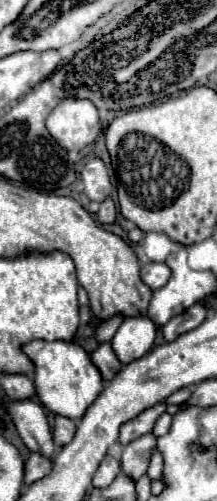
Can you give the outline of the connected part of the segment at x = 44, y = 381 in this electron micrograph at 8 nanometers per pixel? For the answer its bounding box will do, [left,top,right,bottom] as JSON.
[23,340,103,420]

